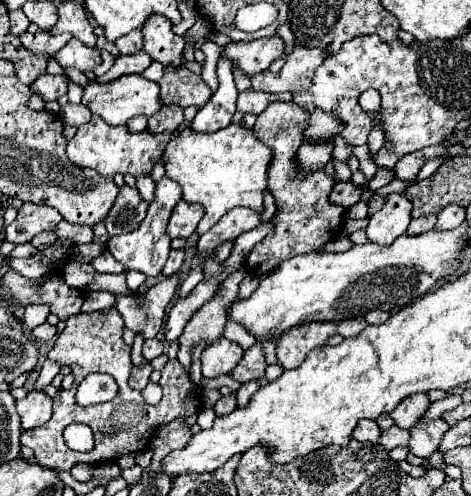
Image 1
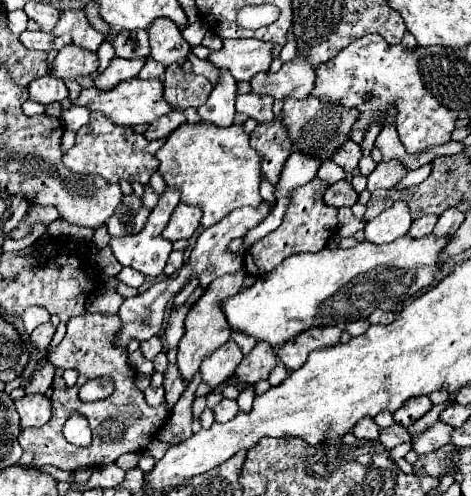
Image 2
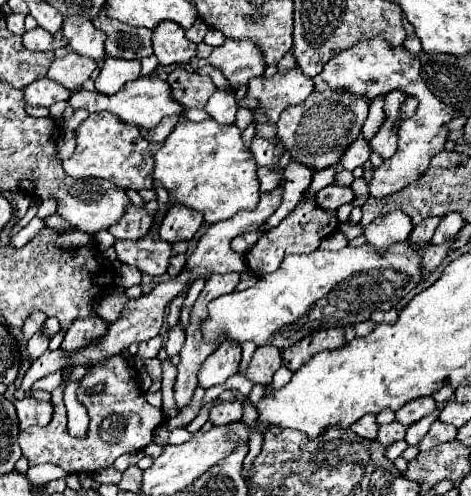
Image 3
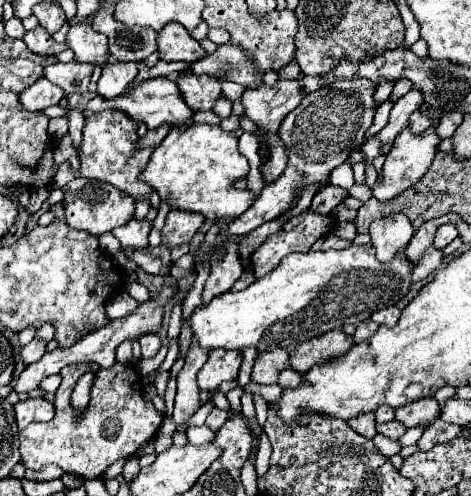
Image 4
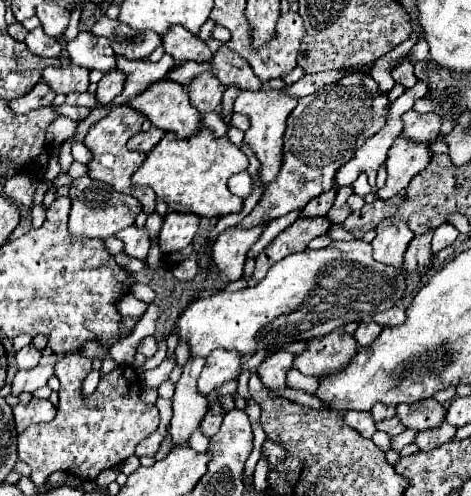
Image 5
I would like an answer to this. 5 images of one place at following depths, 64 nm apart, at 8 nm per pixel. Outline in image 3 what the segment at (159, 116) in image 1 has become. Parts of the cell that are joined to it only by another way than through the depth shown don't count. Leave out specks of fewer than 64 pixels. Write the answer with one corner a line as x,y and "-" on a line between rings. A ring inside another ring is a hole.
174,114
174,116
164,118
156,128
148,130
144,138
146,138
148,142
164,142
164,140
168,138
168,134
174,130
174,126
178,124
178,120
180,120
180,114

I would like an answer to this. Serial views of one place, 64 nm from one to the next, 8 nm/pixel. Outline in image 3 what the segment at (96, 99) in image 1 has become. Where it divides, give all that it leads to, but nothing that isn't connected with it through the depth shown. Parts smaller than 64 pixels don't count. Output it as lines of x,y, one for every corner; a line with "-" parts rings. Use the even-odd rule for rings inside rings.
148,76
148,78
136,78
130,84
124,84
124,88
112,96
100,94
96,90
88,92
88,90
78,90
70,96
70,106
72,108
84,108
88,112
110,112
114,116
118,116
122,122
126,124
134,124
134,126
142,126
142,128
154,128
164,116
170,114
182,114
184,108
180,104
176,104
170,96
170,88
168,82
158,78
158,76

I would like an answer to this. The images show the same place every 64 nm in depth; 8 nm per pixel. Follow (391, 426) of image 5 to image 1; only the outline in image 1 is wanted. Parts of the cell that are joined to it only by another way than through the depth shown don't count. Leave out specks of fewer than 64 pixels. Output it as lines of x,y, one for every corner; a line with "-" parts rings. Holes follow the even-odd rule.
392,426
390,430
384,430
380,434
380,446
384,446
384,450
392,450
396,446
406,446
410,440
410,432
398,426

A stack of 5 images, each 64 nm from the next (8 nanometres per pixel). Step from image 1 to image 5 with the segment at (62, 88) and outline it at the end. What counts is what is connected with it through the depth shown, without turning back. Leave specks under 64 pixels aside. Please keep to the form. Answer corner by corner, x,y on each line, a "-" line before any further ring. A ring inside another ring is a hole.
40,80
28,94
12,100
10,108
16,114
26,114
26,112
42,108
42,106
52,106
54,98
56,98
56,92
48,84
44,84
44,80

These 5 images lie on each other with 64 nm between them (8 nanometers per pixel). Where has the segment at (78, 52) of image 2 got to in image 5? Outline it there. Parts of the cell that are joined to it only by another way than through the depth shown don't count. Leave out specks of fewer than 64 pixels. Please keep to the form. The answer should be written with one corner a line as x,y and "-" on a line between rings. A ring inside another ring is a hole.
76,64
70,66
48,66
42,72
42,78
52,86
58,94
70,94
70,92
86,92
88,88
88,74
90,70
80,68

